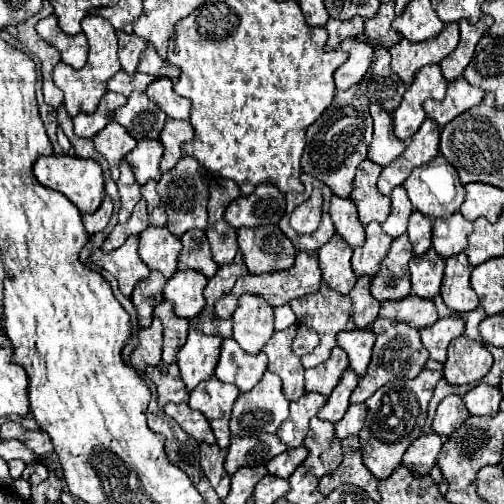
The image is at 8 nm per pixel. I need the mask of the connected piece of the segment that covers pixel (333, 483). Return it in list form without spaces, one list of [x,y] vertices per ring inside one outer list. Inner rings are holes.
[[[348,435],[346,439],[342,439],[342,449],[344,449],[344,459],[338,465],[338,469],[320,479],[322,495],[330,495],[336,487],[352,483],[352,485],[364,489],[378,503],[380,501],[378,479],[362,463],[362,451],[360,451],[358,435]]]

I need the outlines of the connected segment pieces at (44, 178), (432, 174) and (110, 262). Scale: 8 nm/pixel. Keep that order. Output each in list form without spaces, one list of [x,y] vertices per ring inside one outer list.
[[[50,155],[50,157],[40,157],[34,165],[34,175],[36,179],[54,191],[60,191],[62,195],[66,195],[76,207],[78,211],[84,213],[92,213],[100,207],[102,199],[104,199],[104,177],[102,177],[102,167],[92,161],[92,159],[80,159],[74,155]]]
[[[438,155],[434,161],[430,161],[426,165],[416,167],[408,175],[408,179],[404,181],[404,189],[406,189],[408,199],[412,201],[414,209],[420,211],[420,213],[424,213],[424,215],[428,215],[430,219],[452,215],[454,211],[460,209],[460,205],[464,201],[464,195],[466,195],[464,185],[460,183],[456,169],[442,155]]]
[[[138,235],[128,237],[128,241],[116,251],[110,251],[110,253],[104,253],[102,249],[94,251],[90,261],[98,269],[104,269],[110,275],[114,275],[114,279],[118,281],[120,293],[126,297],[130,297],[134,285],[146,279],[150,273],[150,269],[138,257]]]

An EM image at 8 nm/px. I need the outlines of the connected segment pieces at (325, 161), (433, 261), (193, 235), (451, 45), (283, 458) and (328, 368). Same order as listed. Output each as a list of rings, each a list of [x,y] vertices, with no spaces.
[[[358,85],[348,91],[338,91],[332,105],[306,131],[302,169],[326,183],[334,195],[344,199],[350,197],[356,167],[366,159],[366,151],[372,141],[372,117],[368,113],[368,105],[370,101]]]
[[[434,249],[424,255],[414,255],[410,259],[410,275],[412,275],[412,291],[418,297],[432,299],[440,293],[440,283],[444,275],[444,259],[436,255]]]
[[[192,229],[188,233],[182,235],[182,253],[178,257],[178,269],[196,269],[200,273],[204,273],[208,279],[218,271],[216,261],[212,259],[210,253],[210,245],[208,245],[208,237],[204,231],[200,229]]]
[[[458,23],[444,25],[442,33],[438,37],[432,37],[428,41],[410,43],[402,39],[398,45],[390,49],[392,53],[392,71],[410,85],[414,81],[414,73],[430,63],[440,63],[446,55],[450,55],[460,41],[460,29]]]
[[[302,445],[302,447],[296,447],[296,449],[286,449],[284,453],[276,455],[274,459],[270,459],[266,463],[266,469],[270,475],[276,475],[276,477],[282,477],[282,479],[288,479],[292,475],[292,471],[308,457],[308,449]]]
[[[334,347],[328,361],[306,369],[306,391],[316,391],[328,397],[336,387],[342,371],[348,367],[348,355],[344,349]]]

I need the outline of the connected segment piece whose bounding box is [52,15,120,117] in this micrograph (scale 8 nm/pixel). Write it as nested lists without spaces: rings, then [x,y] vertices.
[[[88,15],[82,21],[82,31],[88,37],[90,43],[90,53],[88,53],[88,61],[82,69],[72,69],[66,63],[58,63],[54,67],[54,83],[58,89],[62,89],[64,93],[64,107],[68,111],[70,117],[78,115],[78,113],[92,113],[98,107],[98,101],[102,99],[102,95],[106,93],[106,83],[108,79],[120,71],[120,61],[118,61],[118,43],[116,43],[116,35],[114,35],[114,27],[104,19],[104,17],[96,17],[96,15]]]

